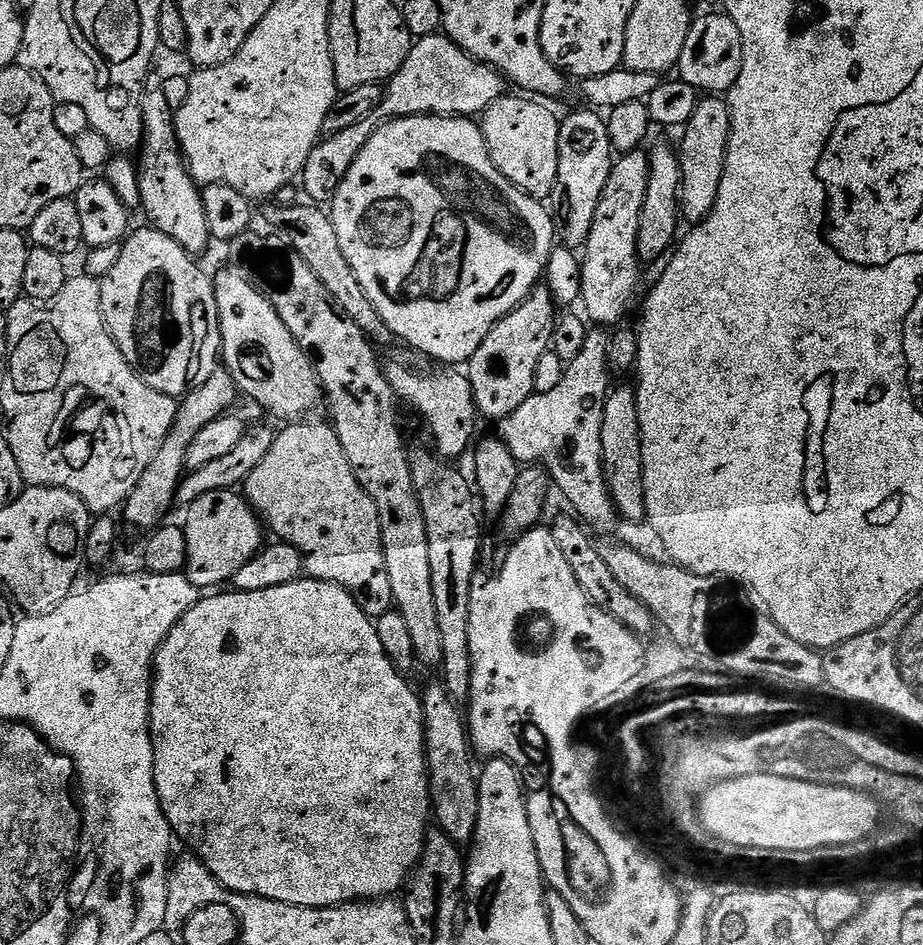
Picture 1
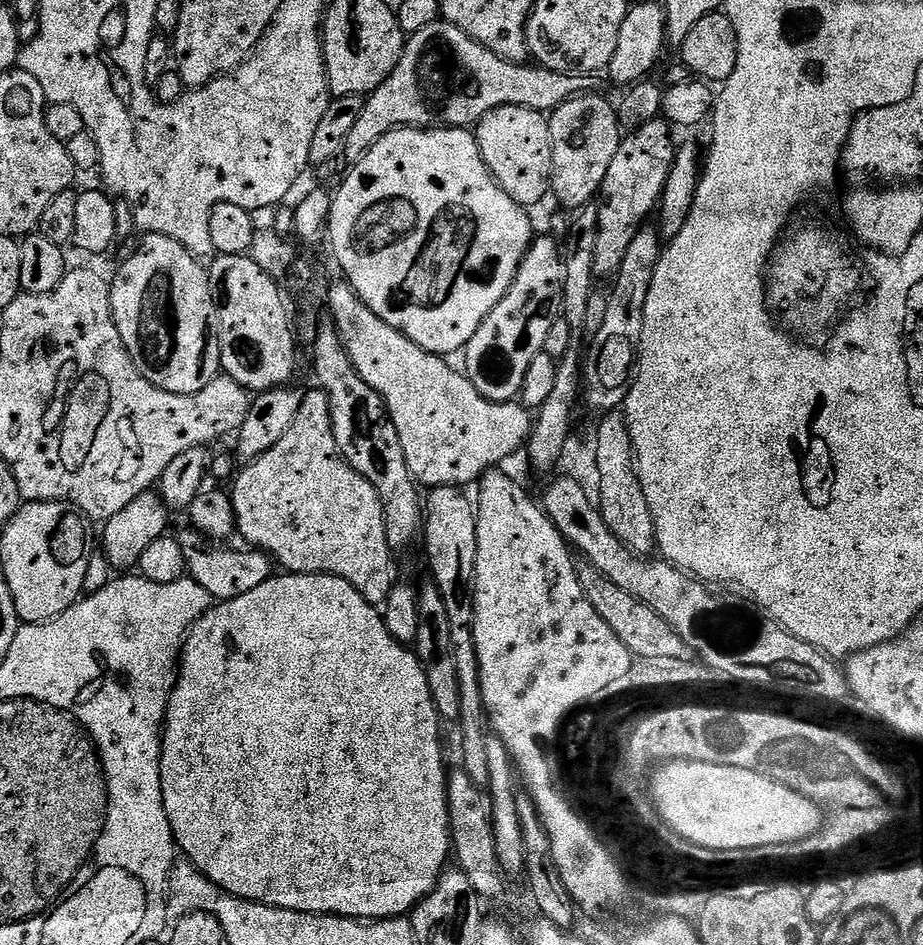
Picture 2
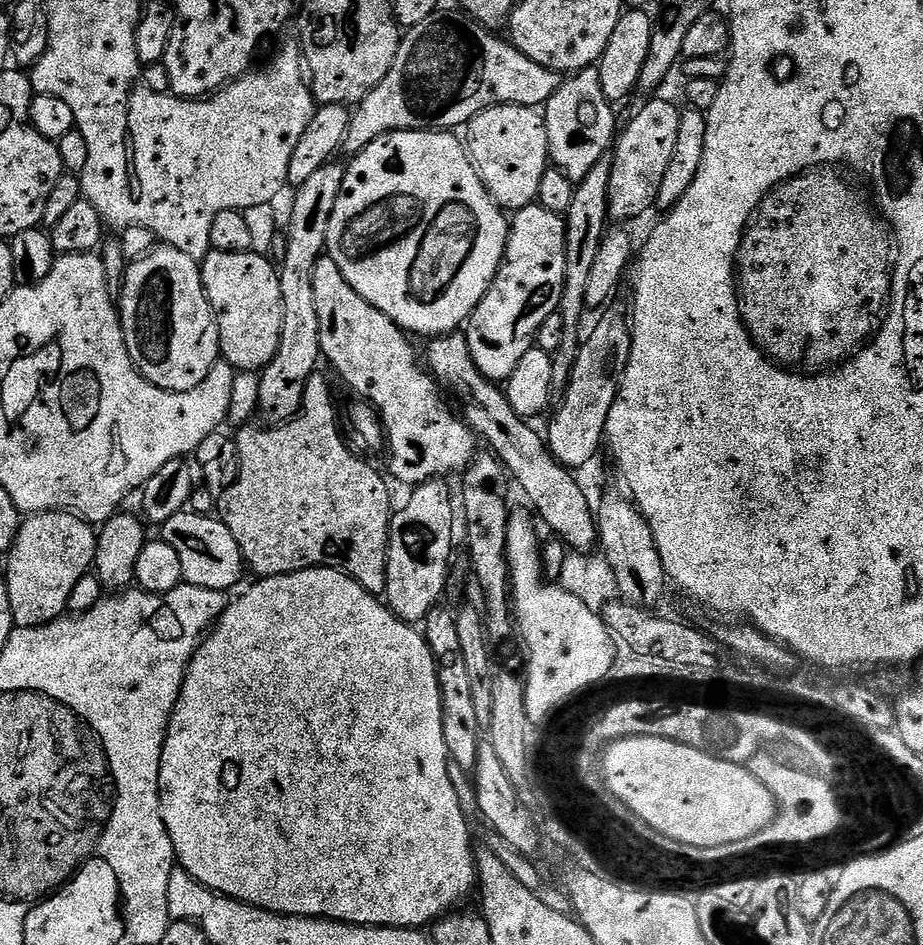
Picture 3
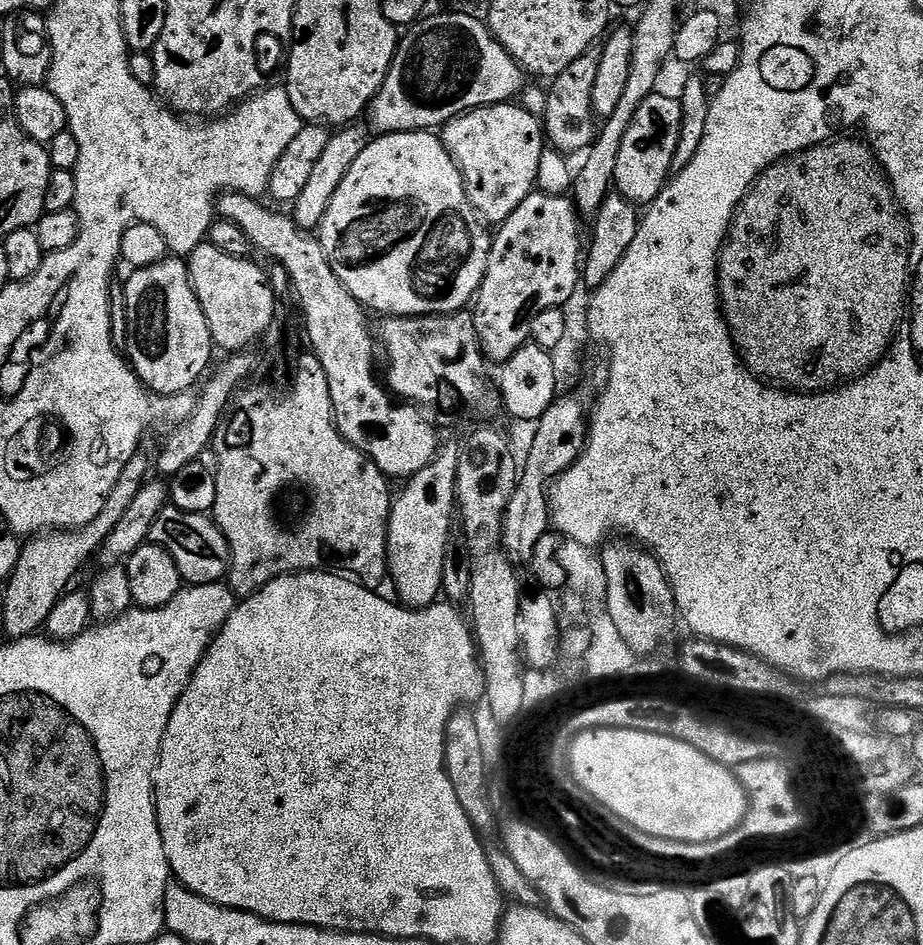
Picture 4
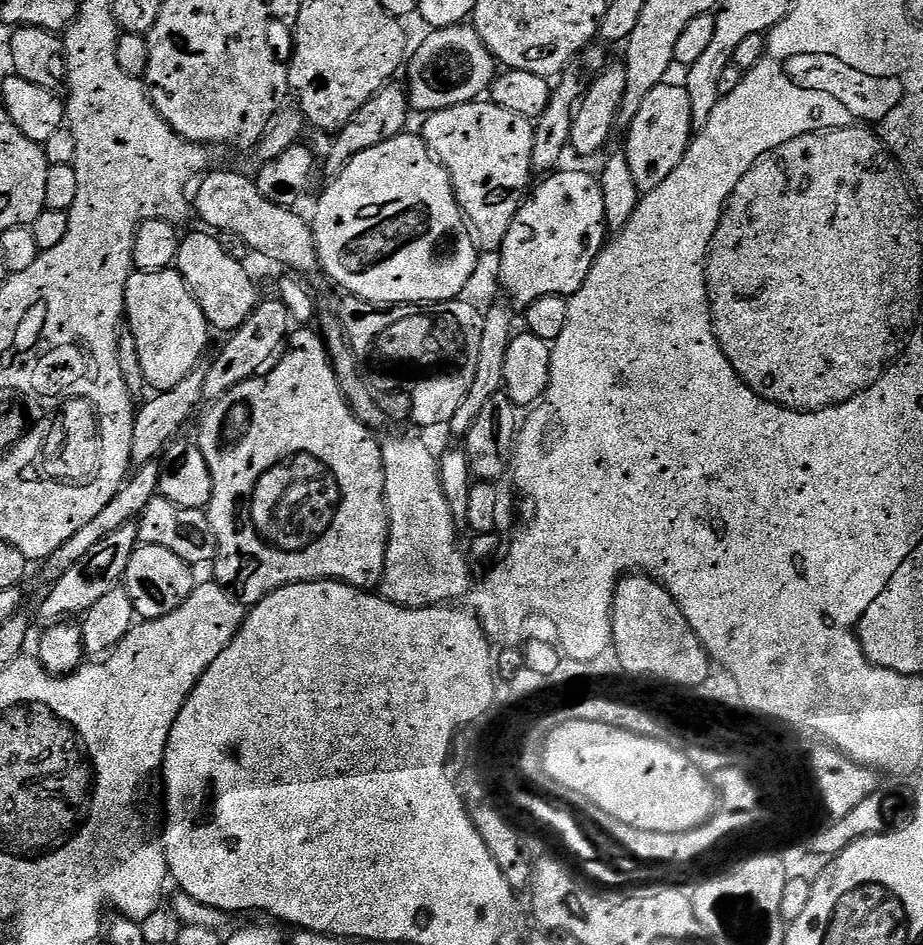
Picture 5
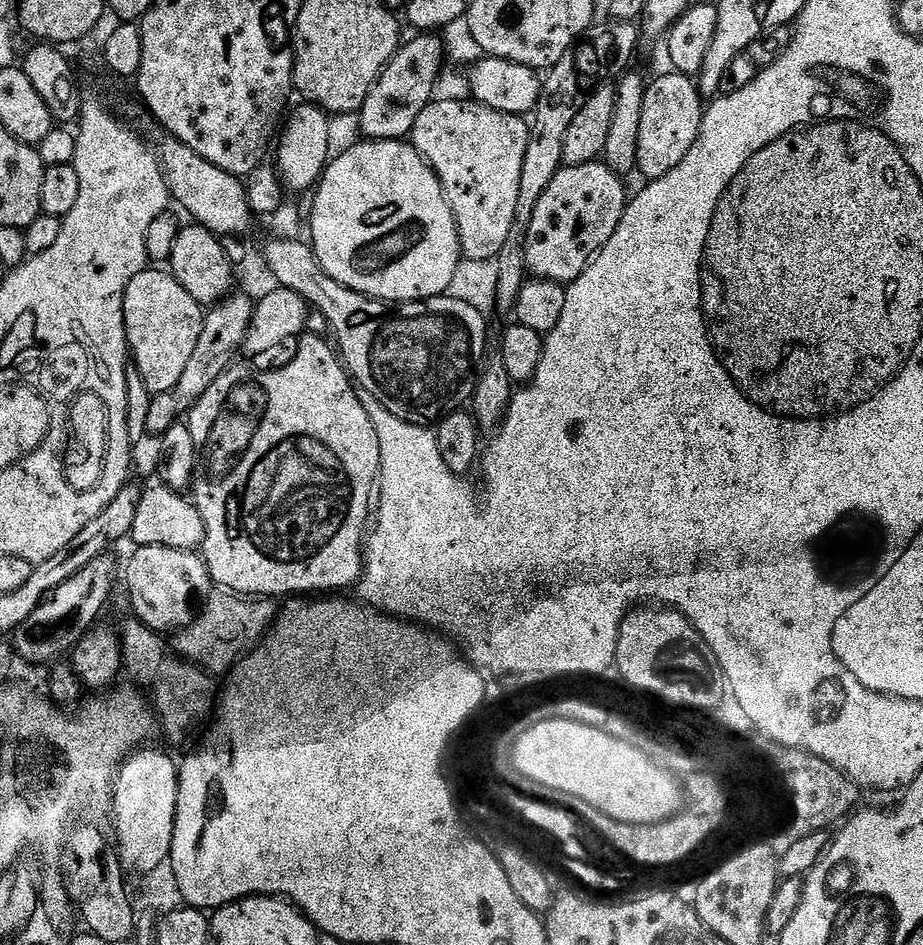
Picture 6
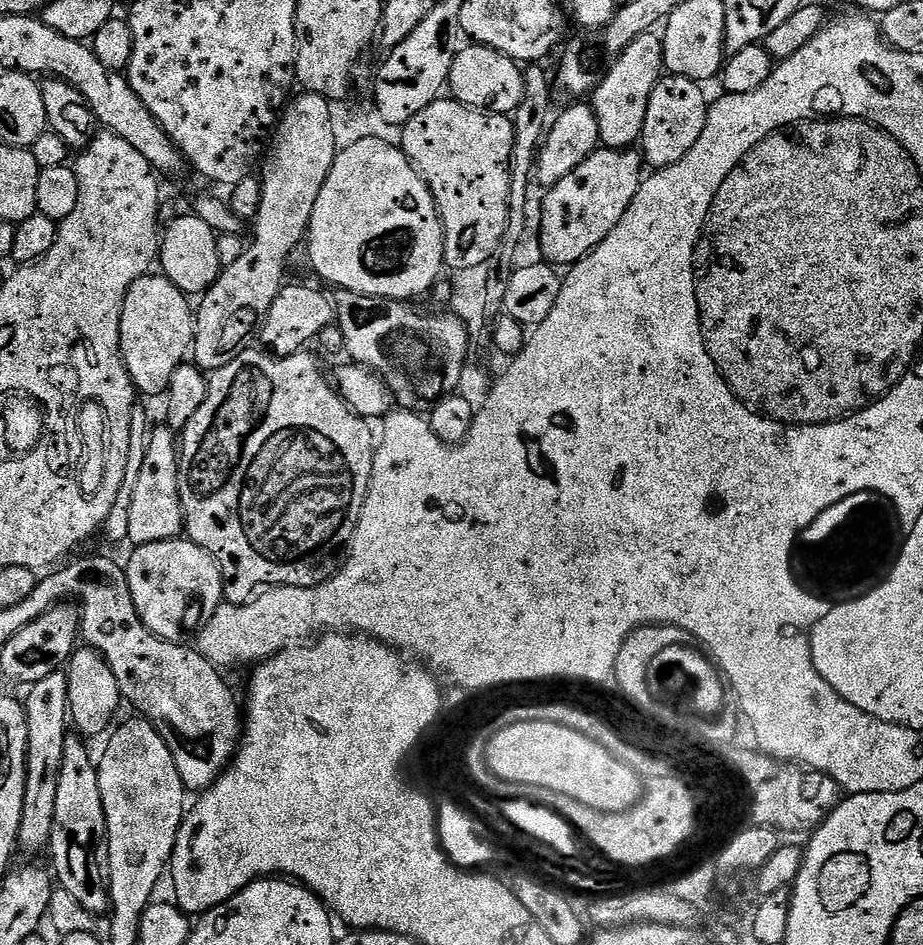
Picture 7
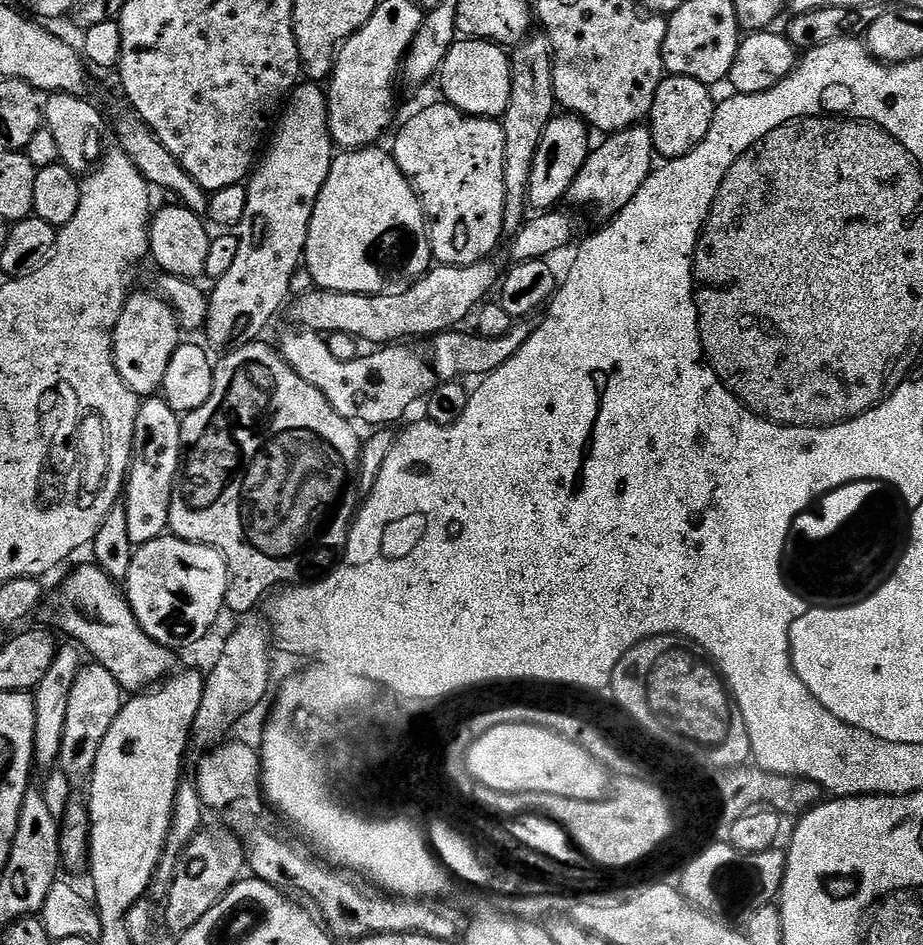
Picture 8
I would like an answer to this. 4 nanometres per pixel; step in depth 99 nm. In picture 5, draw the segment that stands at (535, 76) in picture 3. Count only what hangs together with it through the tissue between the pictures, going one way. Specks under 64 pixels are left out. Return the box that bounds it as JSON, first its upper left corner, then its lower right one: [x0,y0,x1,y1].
[406,23,498,114]

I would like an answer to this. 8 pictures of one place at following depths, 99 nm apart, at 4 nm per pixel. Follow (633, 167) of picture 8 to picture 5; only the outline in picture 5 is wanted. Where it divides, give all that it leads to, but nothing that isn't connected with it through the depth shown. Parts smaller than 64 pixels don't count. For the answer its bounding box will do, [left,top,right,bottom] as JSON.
[499,171,606,306]

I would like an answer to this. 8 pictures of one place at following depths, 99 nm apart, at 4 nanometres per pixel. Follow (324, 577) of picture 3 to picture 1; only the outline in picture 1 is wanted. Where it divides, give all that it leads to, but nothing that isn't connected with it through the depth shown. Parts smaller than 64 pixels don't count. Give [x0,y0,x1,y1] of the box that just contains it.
[148,578,434,908]

